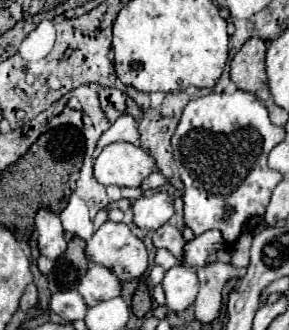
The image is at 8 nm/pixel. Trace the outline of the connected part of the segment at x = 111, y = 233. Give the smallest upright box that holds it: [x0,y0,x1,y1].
[86,222,148,282]

